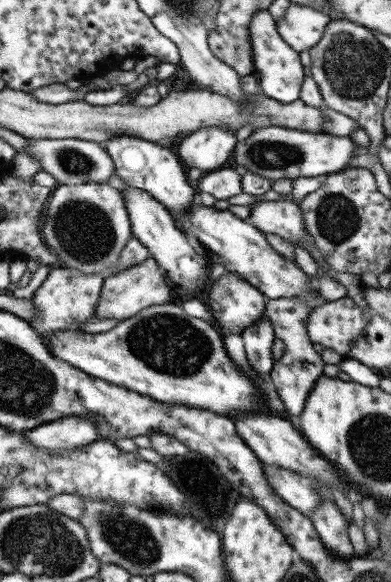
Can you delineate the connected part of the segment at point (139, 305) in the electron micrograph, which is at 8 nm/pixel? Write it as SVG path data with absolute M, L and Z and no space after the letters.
M150 256L137 265L123 268L115 275L105 278L104 288L102 289L102 299L97 307L97 319L115 319L121 322L129 319L147 307L161 305L169 302L170 282L165 280L164 271L158 267Z

